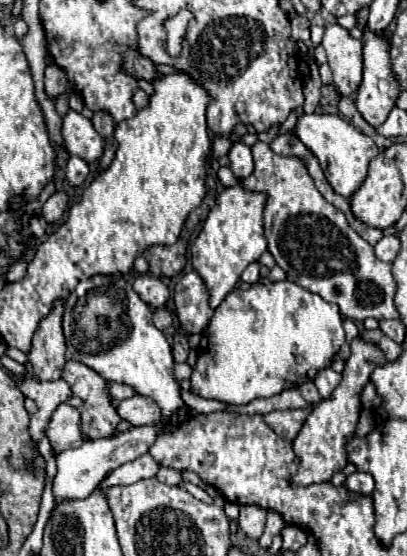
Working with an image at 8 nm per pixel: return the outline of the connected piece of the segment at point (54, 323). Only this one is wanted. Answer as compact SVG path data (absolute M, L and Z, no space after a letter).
M58 300L50 316L40 322L28 358L38 380L60 380L62 368L68 360L62 334L62 300Z

